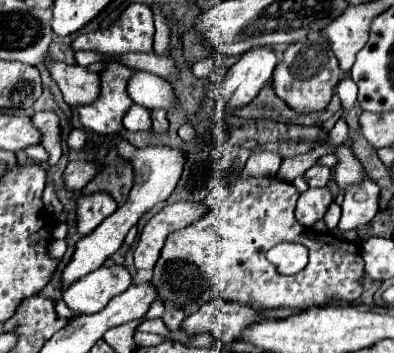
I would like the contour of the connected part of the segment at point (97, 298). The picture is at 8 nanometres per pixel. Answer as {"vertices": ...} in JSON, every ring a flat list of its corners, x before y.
{"vertices":[[100,266,86,278,74,282,62,298,74,312,96,314,110,302,110,298,122,294,130,284,132,278,124,266]]}

